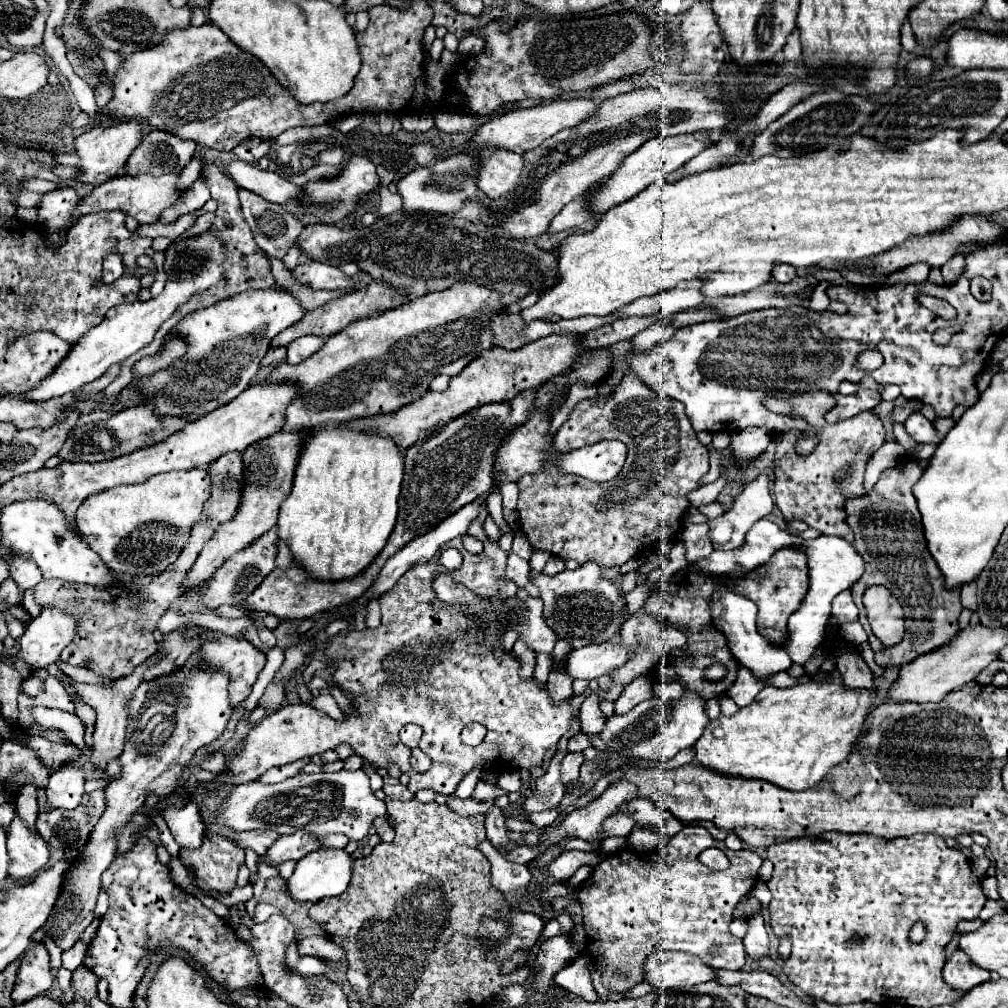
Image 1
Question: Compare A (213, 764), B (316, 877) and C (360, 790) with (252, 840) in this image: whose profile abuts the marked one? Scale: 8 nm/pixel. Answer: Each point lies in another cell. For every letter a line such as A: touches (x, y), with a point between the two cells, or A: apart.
A: apart
B: apart
C: touches (261, 829)

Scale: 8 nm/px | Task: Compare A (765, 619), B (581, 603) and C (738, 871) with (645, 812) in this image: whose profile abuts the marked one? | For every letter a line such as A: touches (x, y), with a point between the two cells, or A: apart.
A: apart
B: apart
C: touches (676, 833)

